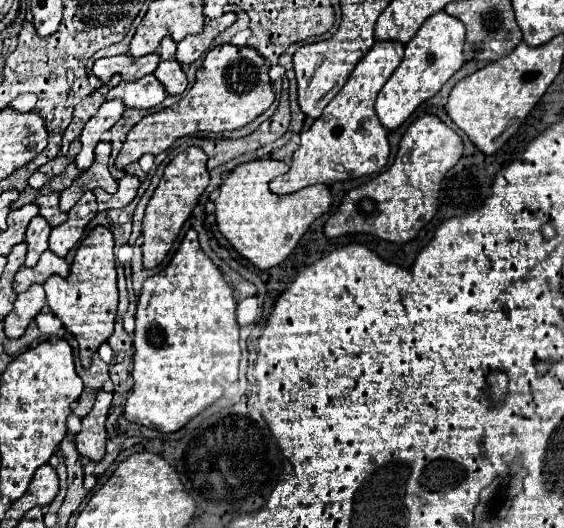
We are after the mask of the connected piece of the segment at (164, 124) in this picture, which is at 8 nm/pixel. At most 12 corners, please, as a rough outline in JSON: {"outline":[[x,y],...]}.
{"outline":[[218,44],[180,102],[144,116],[114,164],[194,132],[242,128],[272,102],[262,56]]}

